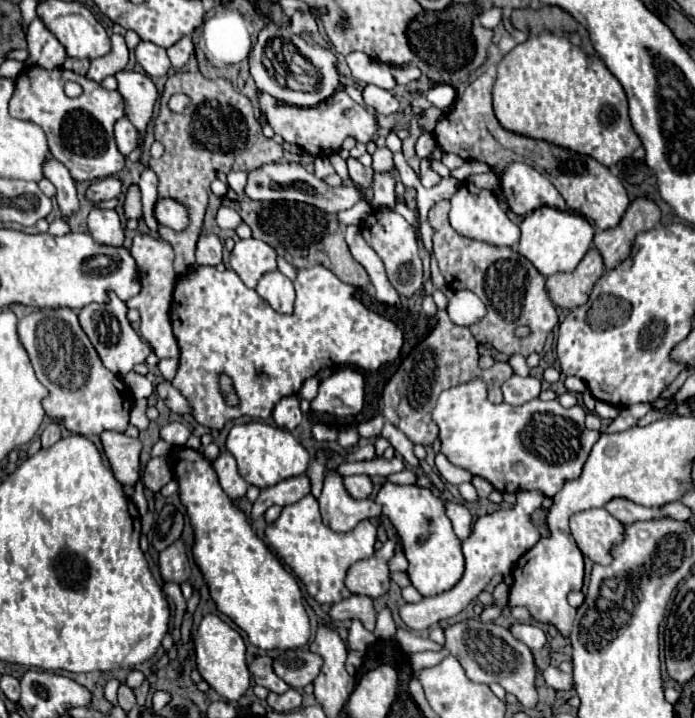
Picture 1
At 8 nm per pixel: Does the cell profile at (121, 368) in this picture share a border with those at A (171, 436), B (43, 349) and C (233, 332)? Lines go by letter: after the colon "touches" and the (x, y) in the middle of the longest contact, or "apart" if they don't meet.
A: apart
B: touches (96, 350)
C: apart

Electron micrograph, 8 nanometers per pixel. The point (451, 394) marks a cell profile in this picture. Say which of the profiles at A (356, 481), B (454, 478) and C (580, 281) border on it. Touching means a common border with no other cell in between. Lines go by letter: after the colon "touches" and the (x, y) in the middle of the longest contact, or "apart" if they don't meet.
A: apart
B: touches (456, 465)
C: apart

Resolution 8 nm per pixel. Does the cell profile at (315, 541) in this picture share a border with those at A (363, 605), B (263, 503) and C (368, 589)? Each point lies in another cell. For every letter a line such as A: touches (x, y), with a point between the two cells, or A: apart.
A: touches (340, 600)
B: touches (296, 501)
C: touches (350, 567)

